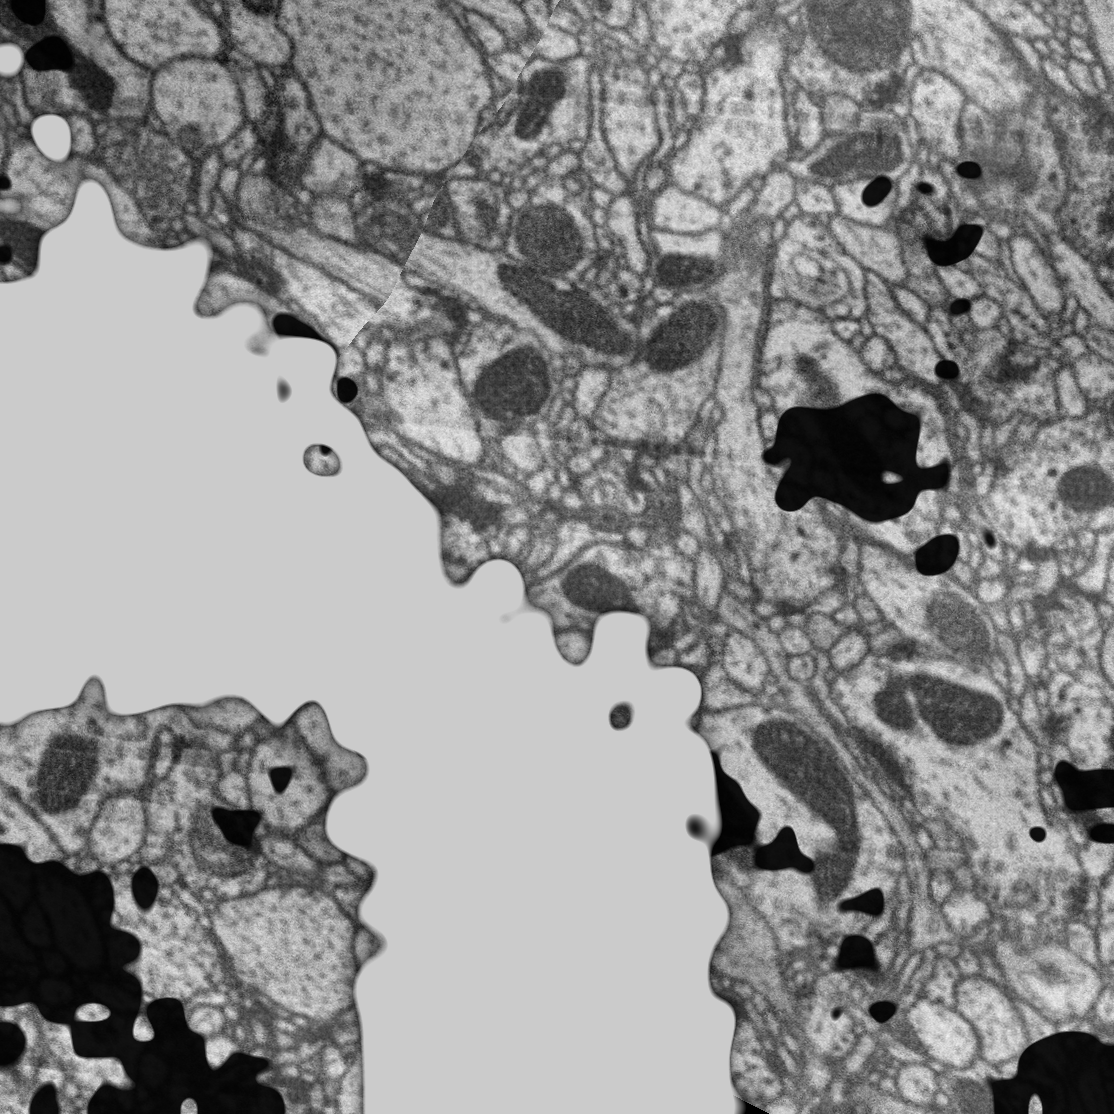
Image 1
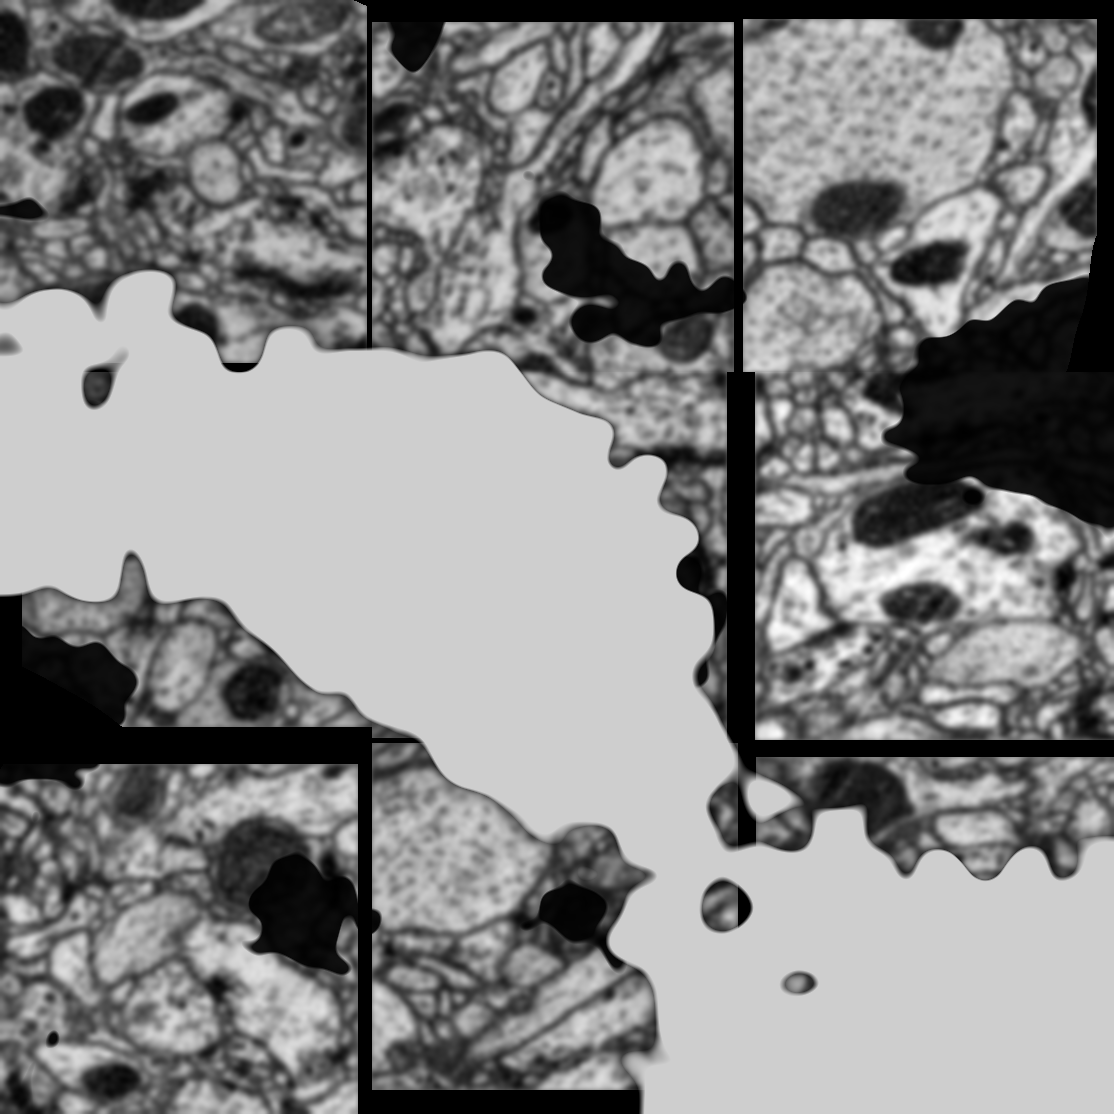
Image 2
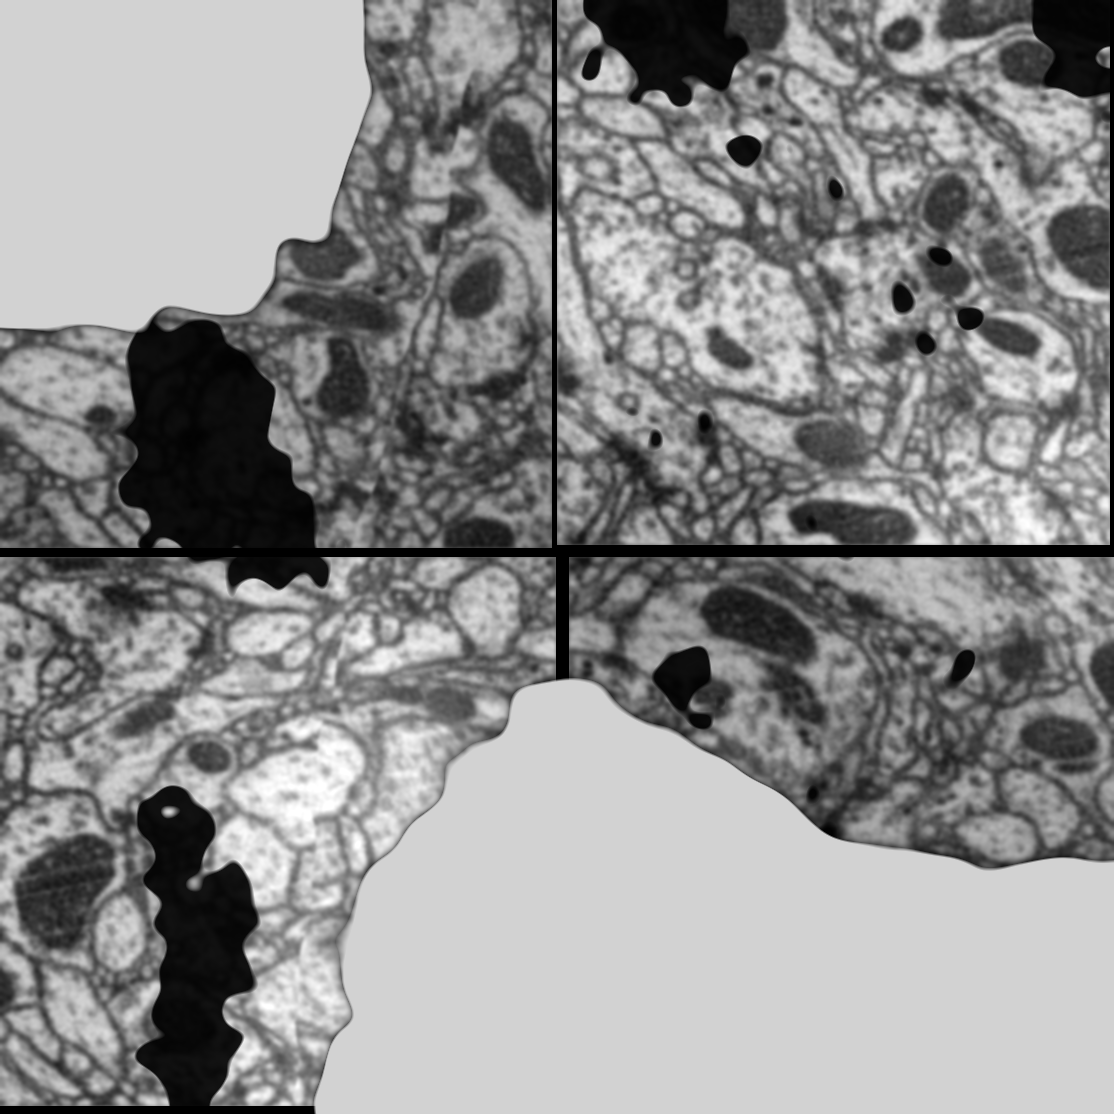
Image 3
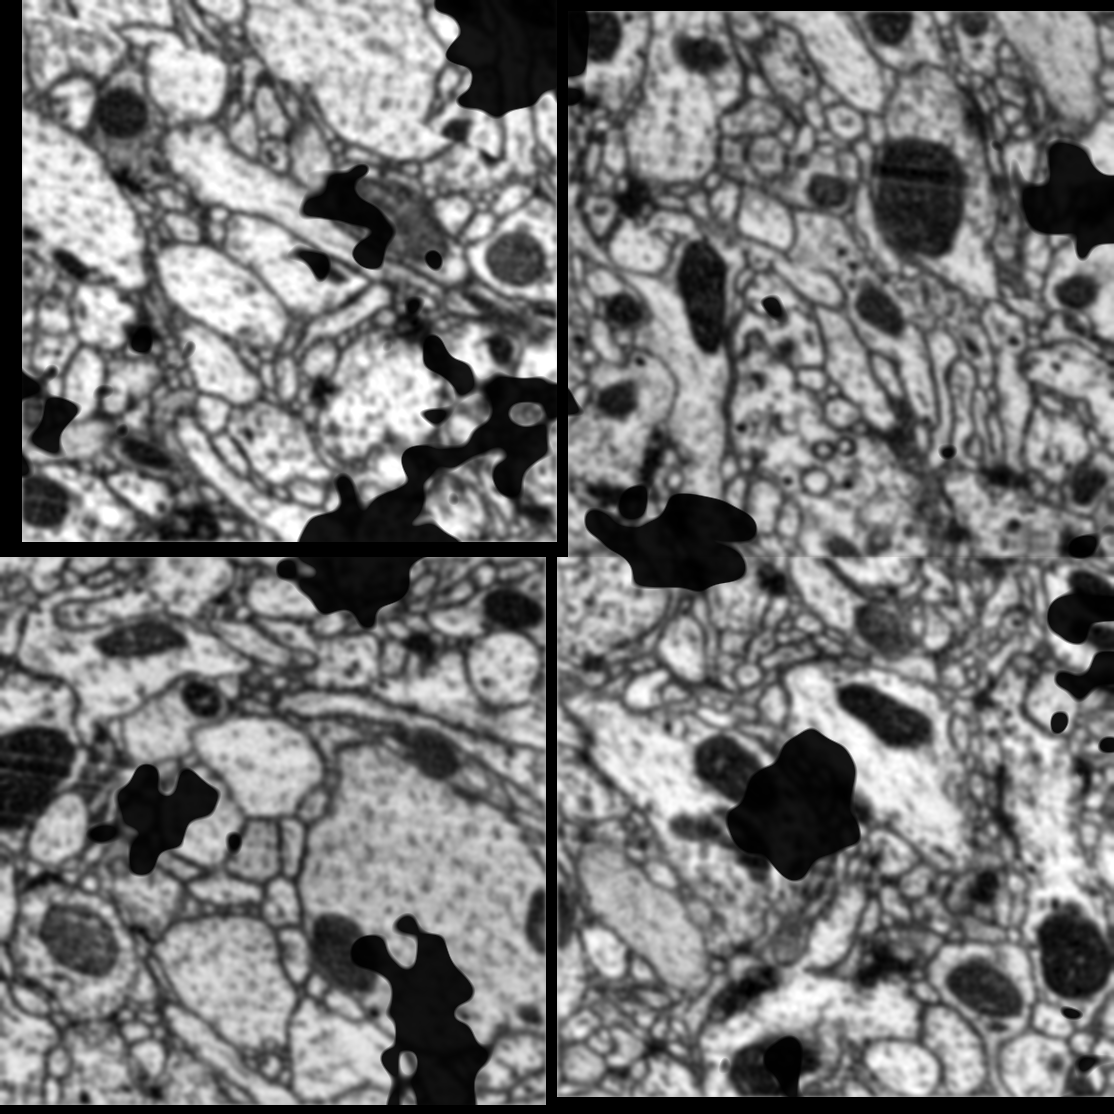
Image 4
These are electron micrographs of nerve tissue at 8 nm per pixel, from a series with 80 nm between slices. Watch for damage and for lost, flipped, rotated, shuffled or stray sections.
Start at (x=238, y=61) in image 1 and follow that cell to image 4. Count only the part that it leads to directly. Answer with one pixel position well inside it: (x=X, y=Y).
(x=271, y=116)

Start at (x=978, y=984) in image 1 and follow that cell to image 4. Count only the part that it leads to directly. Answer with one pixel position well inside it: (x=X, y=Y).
(x=957, y=1044)

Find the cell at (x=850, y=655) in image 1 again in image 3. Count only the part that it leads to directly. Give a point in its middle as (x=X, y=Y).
(x=744, y=535)

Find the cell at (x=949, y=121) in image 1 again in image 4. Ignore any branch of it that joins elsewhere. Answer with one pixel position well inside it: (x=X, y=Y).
(x=843, y=121)

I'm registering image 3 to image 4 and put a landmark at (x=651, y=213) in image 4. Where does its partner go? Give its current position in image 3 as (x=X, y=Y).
(x=483, y=105)

